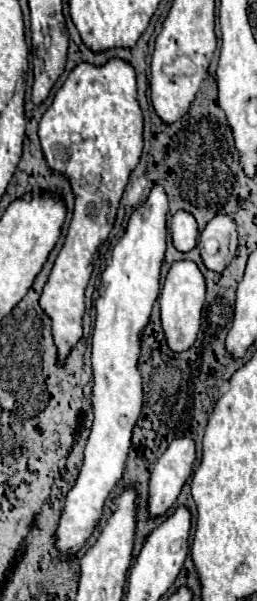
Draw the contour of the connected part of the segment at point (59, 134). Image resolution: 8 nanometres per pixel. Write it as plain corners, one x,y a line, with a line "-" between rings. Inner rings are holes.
111,59
103,67
93,67
87,63
77,65
63,87
55,93
55,99
47,113
43,115
39,123
39,139
41,149
45,155
45,161
53,173
63,173
73,189
75,197
75,209
71,227
67,231
65,243
55,259
55,265
51,269
51,275
43,287
39,305
45,311
45,315
51,319
51,333
53,341
57,345
57,363
65,365
71,349
81,341
81,325
83,325
83,313
85,313
85,287
93,271
93,255
97,253
103,237
101,227
107,225
109,213
115,213
123,195
125,185
129,183
131,171
139,165
141,153
143,153
143,115
137,103
137,85
135,85
135,71
129,63
121,59

